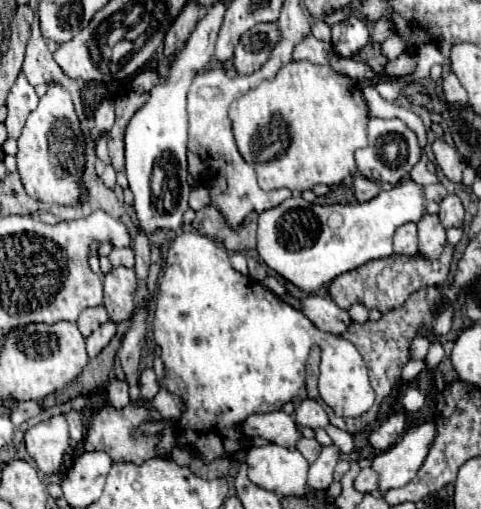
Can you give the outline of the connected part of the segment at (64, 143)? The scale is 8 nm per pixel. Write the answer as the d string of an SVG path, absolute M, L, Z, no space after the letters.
M51 85L41 97L39 107L29 113L21 137L17 139L17 169L25 191L41 201L75 205L81 201L79 177L85 167L85 145L79 129L79 119L73 109L71 95L61 85Z

